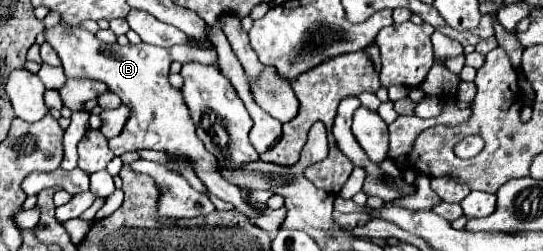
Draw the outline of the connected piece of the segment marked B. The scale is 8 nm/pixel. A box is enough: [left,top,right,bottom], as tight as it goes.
[45,25,263,217]

